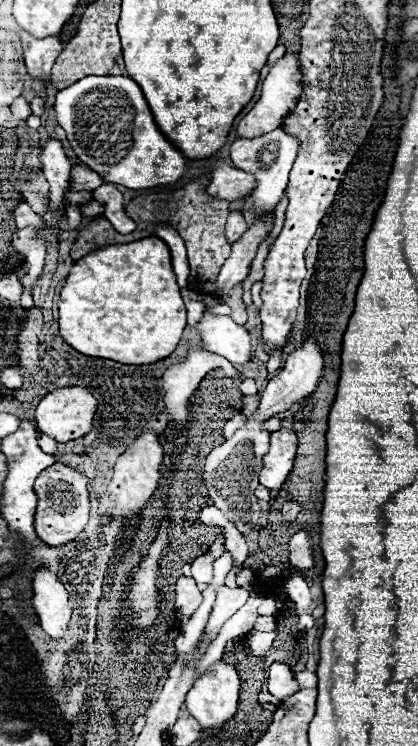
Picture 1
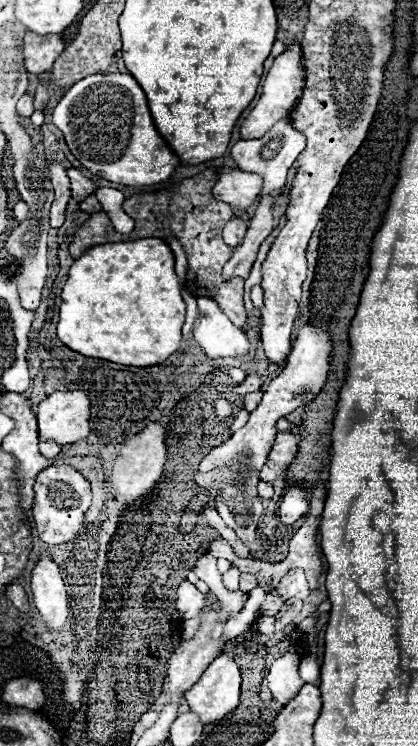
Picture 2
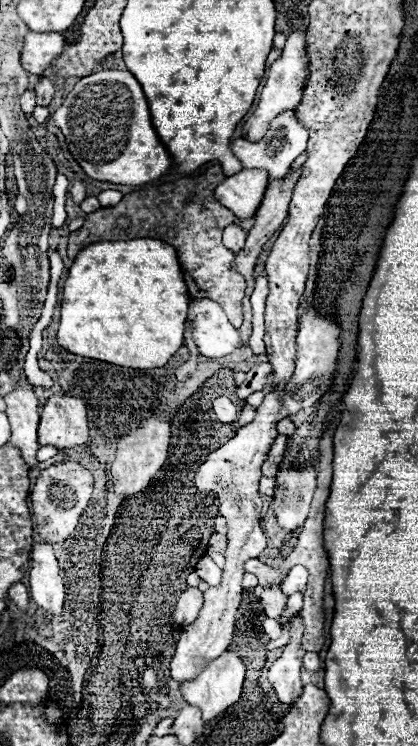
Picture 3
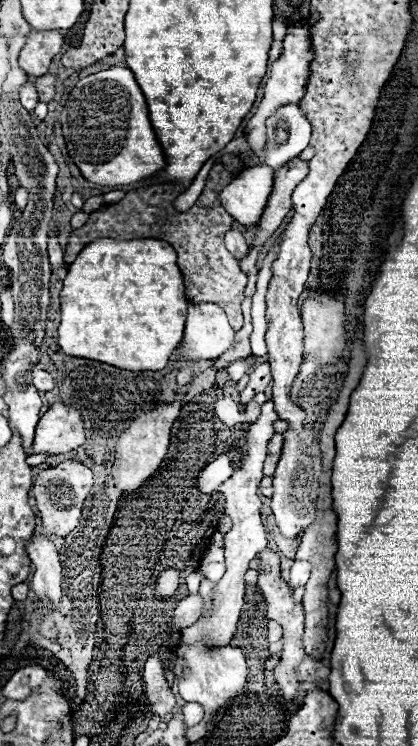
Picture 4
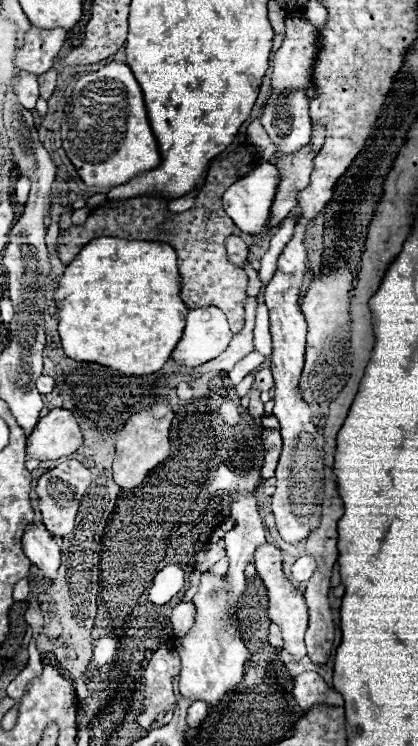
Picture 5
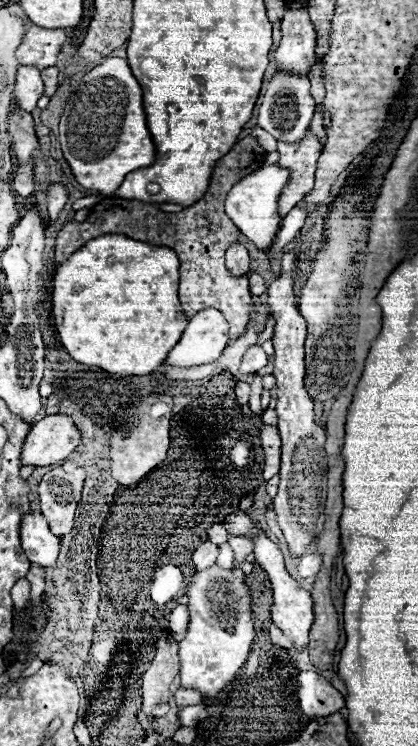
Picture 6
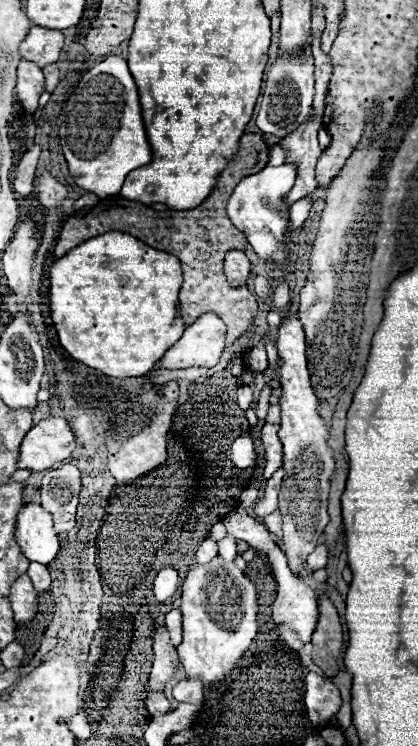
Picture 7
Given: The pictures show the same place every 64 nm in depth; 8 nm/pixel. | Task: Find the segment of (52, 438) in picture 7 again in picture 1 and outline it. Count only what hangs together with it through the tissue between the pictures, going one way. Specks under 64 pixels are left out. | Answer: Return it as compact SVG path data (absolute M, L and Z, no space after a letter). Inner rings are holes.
M68 386L68 388L58 388L50 394L46 394L38 406L36 406L36 426L42 434L48 434L50 438L58 442L70 442L76 438L86 436L92 430L94 424L94 414L96 414L98 400L92 396L92 392L84 386Z

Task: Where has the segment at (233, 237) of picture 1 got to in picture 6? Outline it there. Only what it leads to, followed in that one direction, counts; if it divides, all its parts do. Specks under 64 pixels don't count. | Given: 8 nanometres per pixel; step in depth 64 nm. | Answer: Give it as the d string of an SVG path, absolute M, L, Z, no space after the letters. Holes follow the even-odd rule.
M234 242L228 250L226 250L226 266L232 274L246 274L248 272L248 250L244 248L242 242Z

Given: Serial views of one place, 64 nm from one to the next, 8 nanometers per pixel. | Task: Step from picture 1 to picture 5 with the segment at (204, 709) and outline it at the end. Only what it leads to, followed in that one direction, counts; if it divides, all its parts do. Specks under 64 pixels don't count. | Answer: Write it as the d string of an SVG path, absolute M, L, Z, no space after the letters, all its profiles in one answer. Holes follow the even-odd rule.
M204 572L200 580L200 590L194 596L194 604L196 622L192 630L178 640L178 654L182 660L178 686L182 696L202 700L208 706L216 706L230 690L234 690L242 682L248 650L238 636L238 622L228 620L228 598L222 576L212 576L210 572Z

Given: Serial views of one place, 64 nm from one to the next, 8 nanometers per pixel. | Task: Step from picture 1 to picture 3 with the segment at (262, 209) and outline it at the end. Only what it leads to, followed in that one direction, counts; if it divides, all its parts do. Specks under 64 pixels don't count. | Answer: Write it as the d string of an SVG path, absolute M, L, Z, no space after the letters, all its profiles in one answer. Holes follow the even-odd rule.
M286 110L270 122L270 130L262 140L250 142L244 138L239 138L230 143L230 149L234 156L242 162L243 168L268 170L270 183L284 178L290 170L290 164L296 160L296 156L300 156L306 150L306 142L308 142L306 128L296 120L294 110Z

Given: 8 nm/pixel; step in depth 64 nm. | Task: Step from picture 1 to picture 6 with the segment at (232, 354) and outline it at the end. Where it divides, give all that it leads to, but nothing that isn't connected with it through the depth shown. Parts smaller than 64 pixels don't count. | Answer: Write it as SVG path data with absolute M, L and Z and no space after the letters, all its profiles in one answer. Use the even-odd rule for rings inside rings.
M206 308L188 320L188 326L166 358L166 364L190 368L218 360L228 344L228 322L216 308Z

